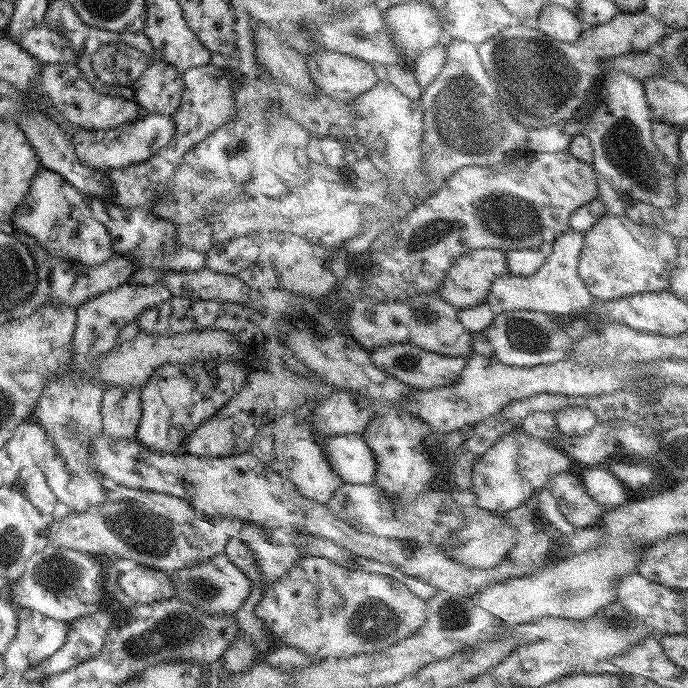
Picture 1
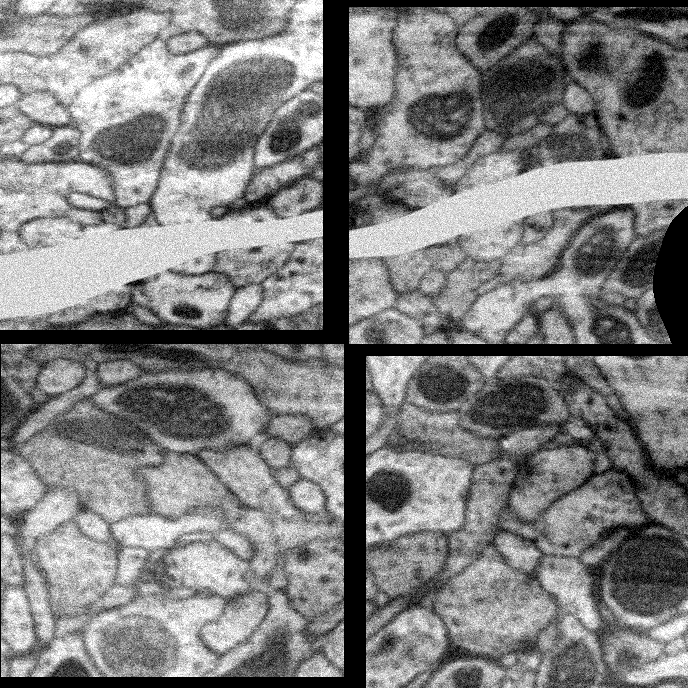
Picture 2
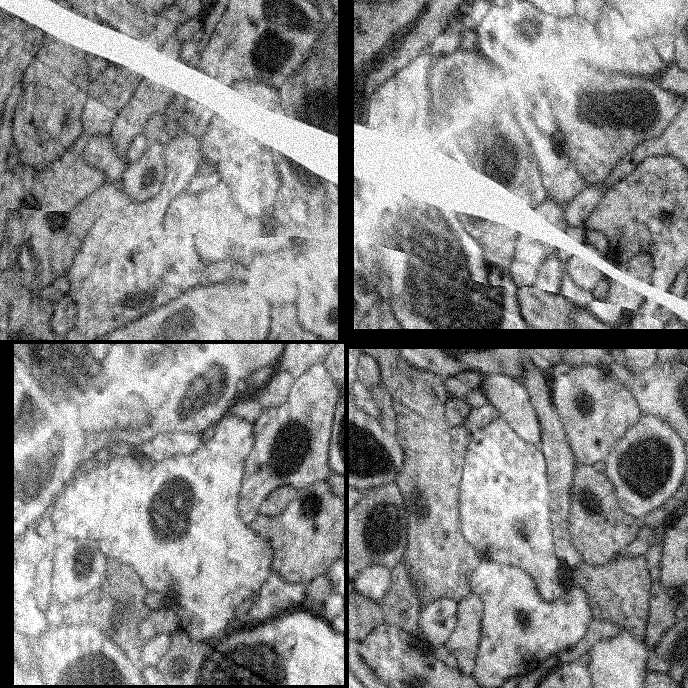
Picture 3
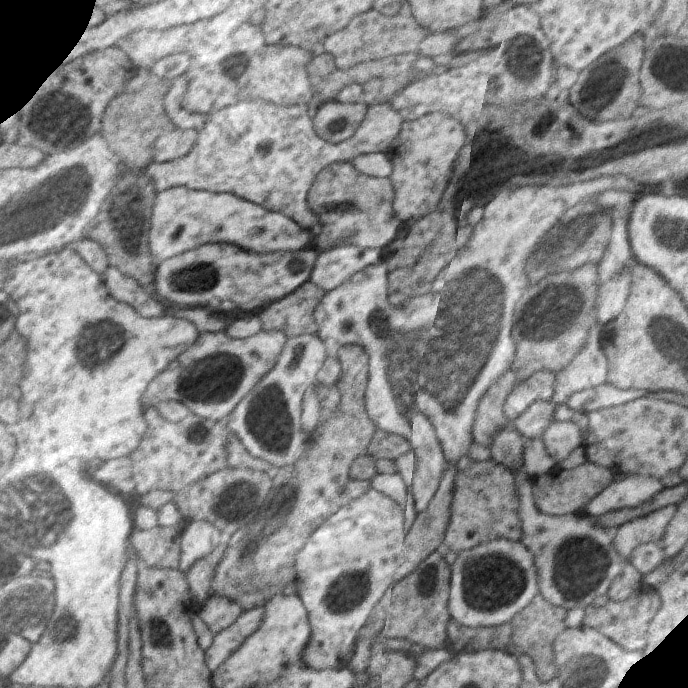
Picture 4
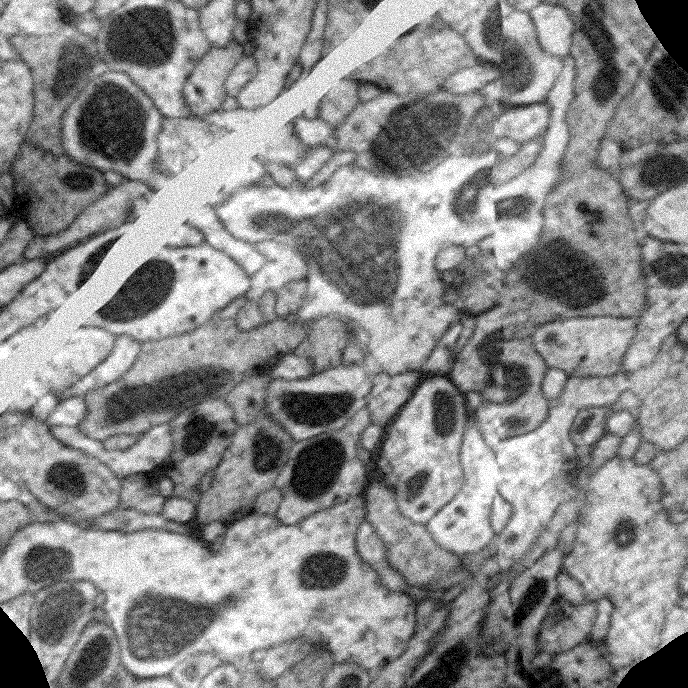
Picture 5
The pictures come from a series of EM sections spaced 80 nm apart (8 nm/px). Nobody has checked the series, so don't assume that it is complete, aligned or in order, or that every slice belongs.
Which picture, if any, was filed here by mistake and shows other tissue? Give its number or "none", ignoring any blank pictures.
1

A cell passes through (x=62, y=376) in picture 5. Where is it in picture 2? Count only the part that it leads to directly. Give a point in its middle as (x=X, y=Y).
(x=576, y=522)

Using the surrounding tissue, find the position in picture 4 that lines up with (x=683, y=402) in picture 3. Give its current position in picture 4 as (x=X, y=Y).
(x=561, y=567)

